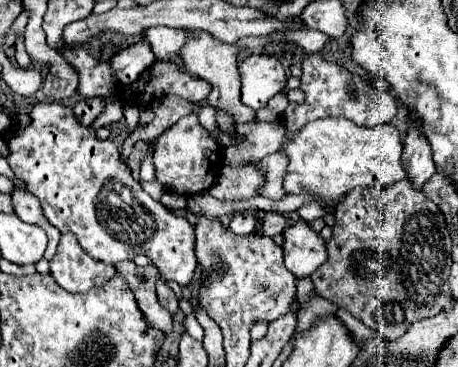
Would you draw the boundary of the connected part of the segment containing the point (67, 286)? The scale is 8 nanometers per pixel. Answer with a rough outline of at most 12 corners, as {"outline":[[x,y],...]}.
{"outline":[[65,234],[51,274],[67,292],[87,292],[115,276]]}

